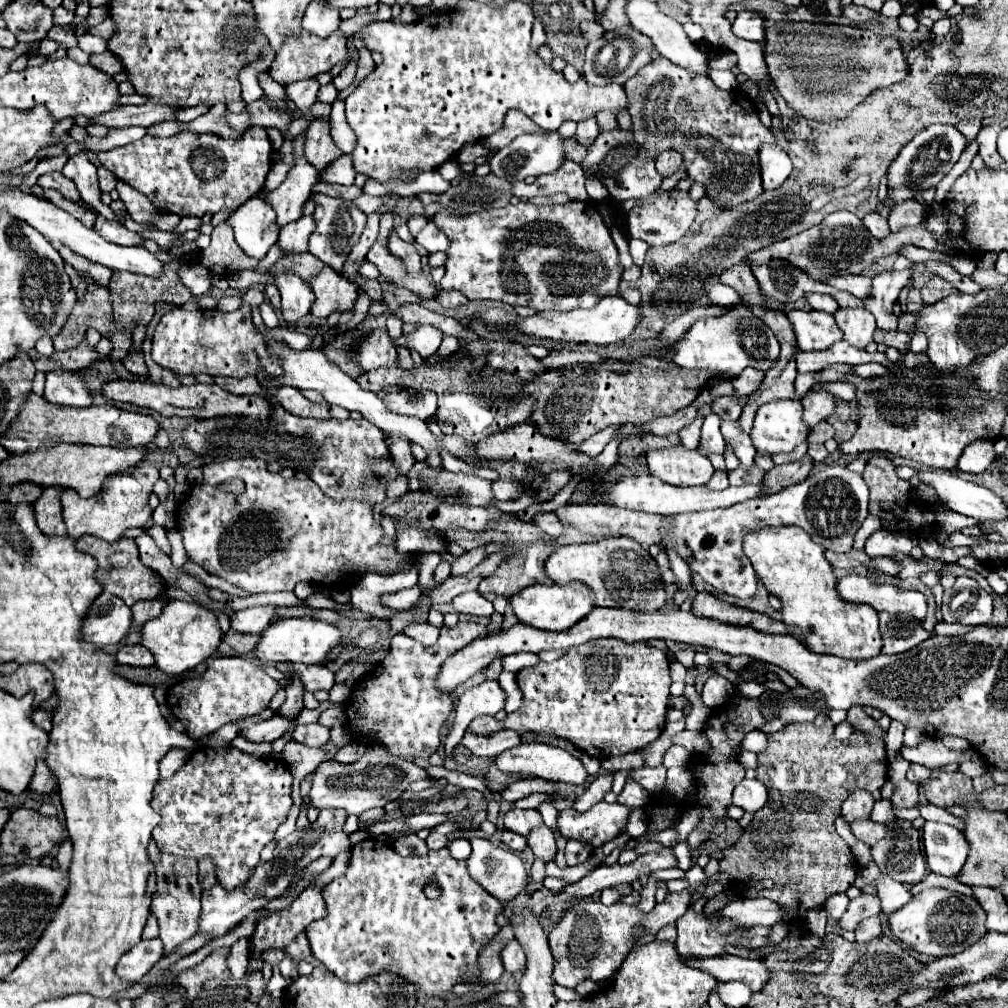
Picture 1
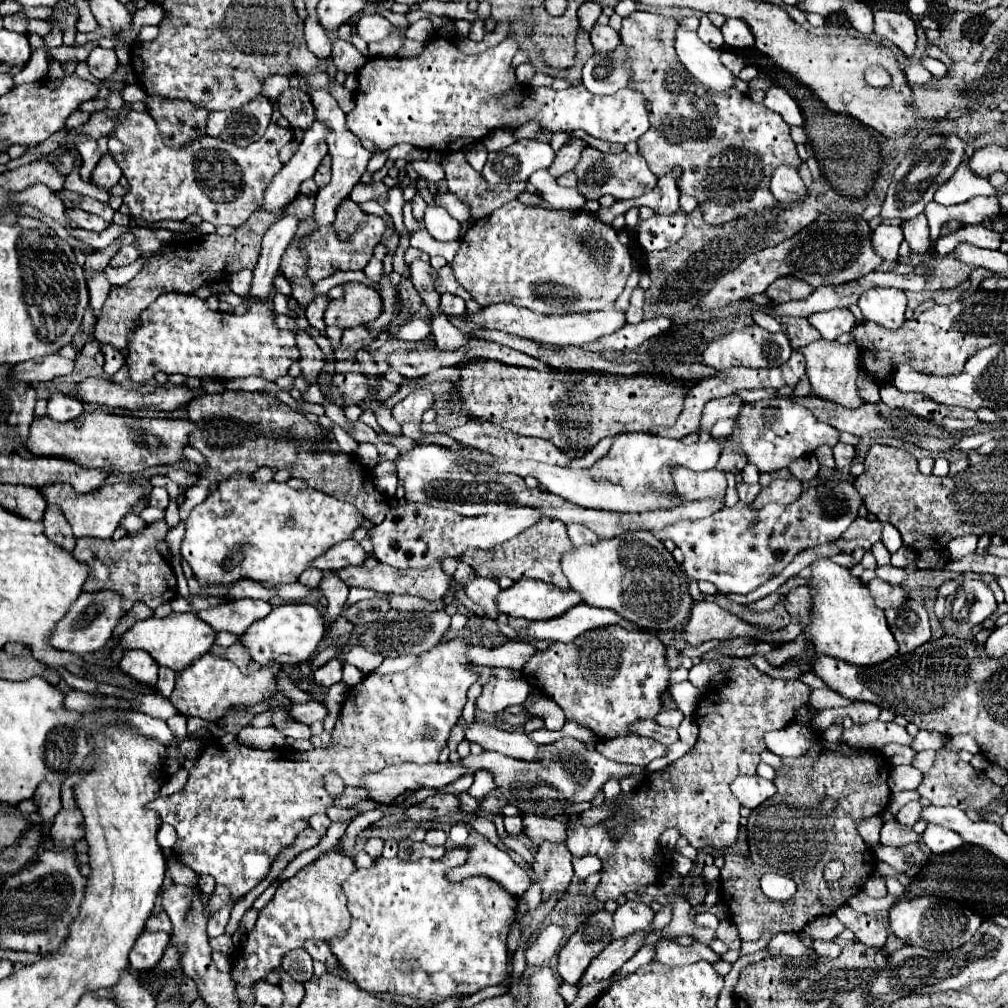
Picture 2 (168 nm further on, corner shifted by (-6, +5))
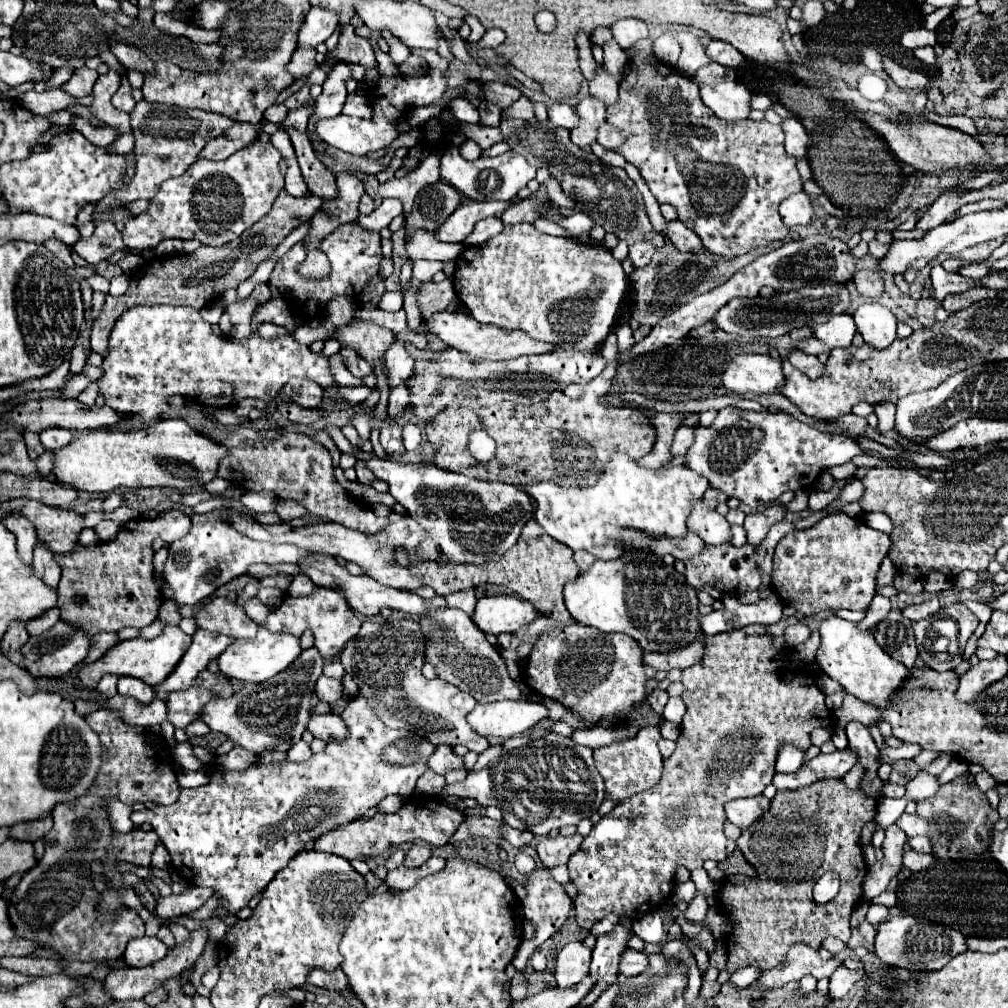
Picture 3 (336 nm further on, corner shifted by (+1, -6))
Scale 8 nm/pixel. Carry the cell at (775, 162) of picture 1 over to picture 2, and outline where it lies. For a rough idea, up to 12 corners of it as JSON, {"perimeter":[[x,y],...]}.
{"perimeter":[[791,165],[773,171],[777,201],[803,201],[805,183]]}

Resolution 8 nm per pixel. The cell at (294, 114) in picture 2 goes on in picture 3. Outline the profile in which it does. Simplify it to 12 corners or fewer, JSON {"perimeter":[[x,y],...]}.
{"perimeter":[[288,128],[312,194],[336,200],[336,176],[318,160],[310,138]]}

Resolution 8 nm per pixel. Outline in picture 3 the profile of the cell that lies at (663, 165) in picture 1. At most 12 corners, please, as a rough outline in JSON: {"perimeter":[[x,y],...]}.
{"perimeter":[[680,220],[668,222],[666,236],[680,252],[704,252],[698,234]]}

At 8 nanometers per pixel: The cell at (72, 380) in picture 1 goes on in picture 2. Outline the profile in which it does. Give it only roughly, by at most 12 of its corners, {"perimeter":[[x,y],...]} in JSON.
{"perimeter":[[65,393],[49,395],[47,415],[71,421],[83,413],[83,401]]}

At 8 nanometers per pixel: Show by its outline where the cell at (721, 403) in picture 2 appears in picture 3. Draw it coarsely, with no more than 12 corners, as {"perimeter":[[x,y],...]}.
{"perimeter":[[680,426],[674,434],[672,456],[684,456],[694,442],[694,428]]}

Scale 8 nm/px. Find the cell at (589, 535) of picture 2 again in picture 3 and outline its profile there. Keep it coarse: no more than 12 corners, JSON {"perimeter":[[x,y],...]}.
{"perimeter":[[574,552],[580,572],[586,572],[596,560],[590,552]]}

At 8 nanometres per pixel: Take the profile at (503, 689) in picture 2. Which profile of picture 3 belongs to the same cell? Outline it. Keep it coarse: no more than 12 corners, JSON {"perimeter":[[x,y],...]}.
{"perimeter":[[540,702],[476,704],[468,724],[484,738],[530,730],[548,710]]}

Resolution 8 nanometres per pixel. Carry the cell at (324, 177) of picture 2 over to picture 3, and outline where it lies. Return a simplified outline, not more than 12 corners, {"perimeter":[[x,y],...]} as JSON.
{"perimeter":[[286,200],[236,242],[146,264],[106,294],[92,350],[106,356],[118,316],[138,304],[200,310],[238,288],[322,206]]}

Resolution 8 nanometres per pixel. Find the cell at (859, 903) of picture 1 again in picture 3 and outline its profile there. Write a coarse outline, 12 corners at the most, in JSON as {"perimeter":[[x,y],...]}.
{"perimeter":[[804,944],[790,948],[784,964],[762,972],[758,990],[800,982],[806,974],[828,978],[842,962],[822,960]]}

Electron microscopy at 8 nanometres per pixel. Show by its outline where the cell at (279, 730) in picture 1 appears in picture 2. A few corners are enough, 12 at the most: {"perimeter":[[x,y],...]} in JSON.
{"perimeter":[[317,701],[293,703],[287,715],[299,723],[323,721],[327,709]]}

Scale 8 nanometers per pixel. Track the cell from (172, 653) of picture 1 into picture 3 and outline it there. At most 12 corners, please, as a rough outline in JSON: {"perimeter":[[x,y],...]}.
{"perimeter":[[178,626],[112,646],[78,680],[96,688],[104,674],[156,686],[192,638]]}

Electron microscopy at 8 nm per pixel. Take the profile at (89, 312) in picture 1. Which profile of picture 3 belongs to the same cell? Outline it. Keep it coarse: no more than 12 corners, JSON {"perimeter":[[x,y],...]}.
{"perimeter":[[88,386],[82,390],[78,400],[92,408],[98,398],[98,388]]}

